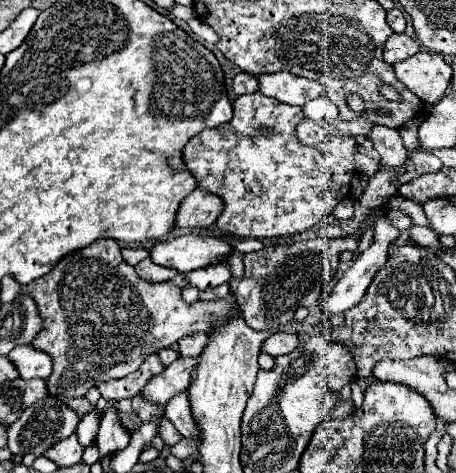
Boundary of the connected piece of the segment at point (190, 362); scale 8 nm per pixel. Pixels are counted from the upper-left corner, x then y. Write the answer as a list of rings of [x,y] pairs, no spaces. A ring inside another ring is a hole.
[[[183,356],[177,358],[161,374],[153,376],[149,384],[145,384],[145,388],[141,390],[143,400],[165,406],[177,392],[183,392],[189,388],[191,370],[195,368],[195,364],[197,364],[197,358],[183,358]]]

